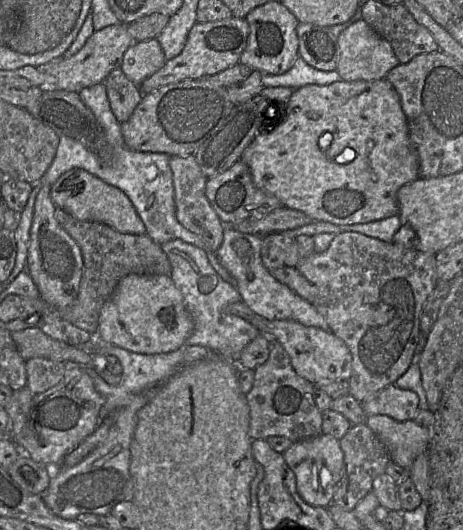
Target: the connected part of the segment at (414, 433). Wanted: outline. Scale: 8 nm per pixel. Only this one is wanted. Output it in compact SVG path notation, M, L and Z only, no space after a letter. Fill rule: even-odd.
M372 415L367 417L366 424L385 444L392 462L404 469L409 469L421 453L428 452L430 428L422 427L414 420L398 421L386 415Z

